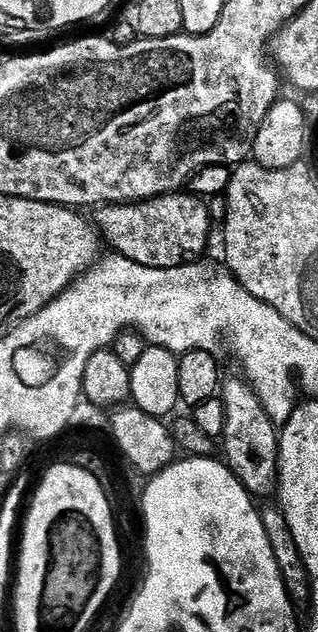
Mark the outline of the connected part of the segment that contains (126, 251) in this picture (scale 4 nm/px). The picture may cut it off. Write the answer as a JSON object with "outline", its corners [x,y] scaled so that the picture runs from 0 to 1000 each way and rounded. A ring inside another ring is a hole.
{"outline":[[[528,302],[503,310],[469,313],[459,318],[415,318],[384,324],[314,324],[296,332],[299,343],[292,342],[296,359],[308,362],[311,372],[321,380],[352,388],[358,399],[377,407],[393,410],[418,410],[418,416],[443,416],[443,422],[481,422],[484,426],[553,426],[572,419],[597,419],[623,415],[626,407],[651,394],[651,380],[664,375],[664,337],[651,332],[654,320],[638,315],[623,315],[588,302]]]}

